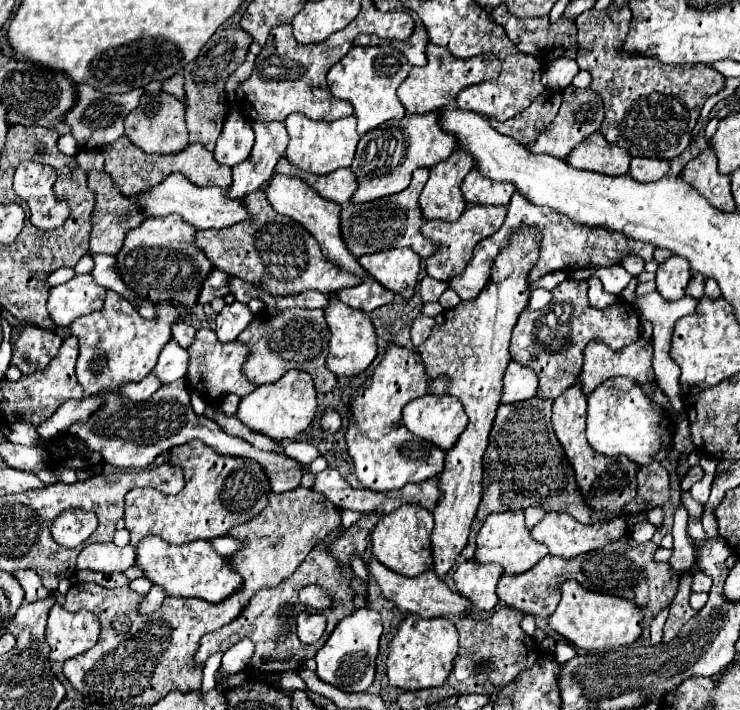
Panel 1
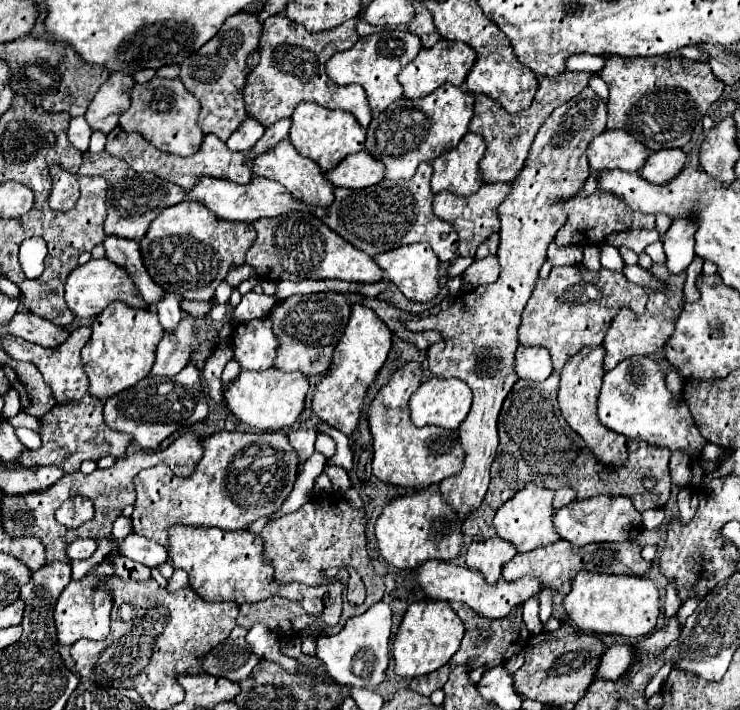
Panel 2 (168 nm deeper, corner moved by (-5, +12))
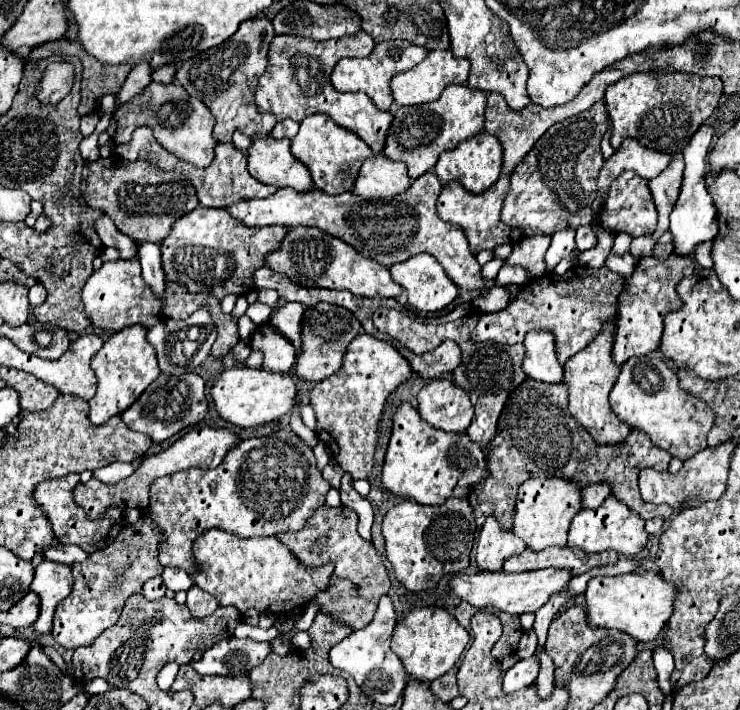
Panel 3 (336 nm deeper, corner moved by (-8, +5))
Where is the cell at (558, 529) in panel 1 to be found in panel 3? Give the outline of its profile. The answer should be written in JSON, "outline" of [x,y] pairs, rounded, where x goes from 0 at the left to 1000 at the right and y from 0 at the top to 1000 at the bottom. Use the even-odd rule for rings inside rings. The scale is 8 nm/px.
{"outline":[[[830,697],[816,703],[816,708],[808,717],[786,717],[776,728],[768,751],[768,768],[784,770],[792,779],[811,779],[819,773],[830,773],[832,779],[841,782],[859,782],[873,770],[873,765],[876,765],[876,751],[870,745],[870,731],[859,725],[859,720],[849,717]]]}

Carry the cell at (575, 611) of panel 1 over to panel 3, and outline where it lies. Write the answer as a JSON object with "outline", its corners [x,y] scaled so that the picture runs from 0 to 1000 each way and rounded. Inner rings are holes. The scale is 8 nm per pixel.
{"outline":[[[854,804],[832,813],[803,813],[792,830],[795,872],[805,883],[835,886],[862,903],[886,903],[911,861],[916,821],[900,818],[886,804]]]}

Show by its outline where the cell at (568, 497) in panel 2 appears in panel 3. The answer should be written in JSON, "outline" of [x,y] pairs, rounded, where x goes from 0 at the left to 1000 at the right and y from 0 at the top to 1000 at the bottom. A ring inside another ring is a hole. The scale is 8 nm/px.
{"outline":[[[814,677],[814,680],[803,680],[797,686],[786,689],[789,697],[789,717],[805,717],[822,697],[827,694],[827,683]]]}

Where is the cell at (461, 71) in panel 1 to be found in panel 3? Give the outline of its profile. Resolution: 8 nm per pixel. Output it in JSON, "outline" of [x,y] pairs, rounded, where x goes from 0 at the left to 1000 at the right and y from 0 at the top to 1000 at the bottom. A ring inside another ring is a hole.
{"outline":[[[581,72],[578,80],[570,89],[565,89],[562,94],[530,108],[530,114],[527,114],[530,139],[541,151],[543,148],[568,148],[568,145],[589,142],[603,120],[630,117],[632,103],[635,103],[635,89],[630,83],[616,83],[611,77],[611,72]]]}

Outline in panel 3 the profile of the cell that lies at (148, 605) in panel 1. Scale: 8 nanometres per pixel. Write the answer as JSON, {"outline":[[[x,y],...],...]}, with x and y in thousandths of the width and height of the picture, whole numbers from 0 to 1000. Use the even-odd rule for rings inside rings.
{"outline":[[[259,827],[259,832],[254,832],[254,844],[251,844],[251,855],[257,858],[257,863],[265,872],[276,872],[278,866],[284,866],[286,861],[295,858],[295,846],[289,838],[273,832],[270,827]]]}

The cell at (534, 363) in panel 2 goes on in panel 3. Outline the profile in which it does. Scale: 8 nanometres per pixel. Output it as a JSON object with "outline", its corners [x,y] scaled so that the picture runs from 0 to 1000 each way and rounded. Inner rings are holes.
{"outline":[[[738,463],[716,466],[708,475],[711,503],[708,503],[708,525],[719,534],[730,534],[735,539],[757,539],[759,514],[751,506],[751,483],[749,472]]]}

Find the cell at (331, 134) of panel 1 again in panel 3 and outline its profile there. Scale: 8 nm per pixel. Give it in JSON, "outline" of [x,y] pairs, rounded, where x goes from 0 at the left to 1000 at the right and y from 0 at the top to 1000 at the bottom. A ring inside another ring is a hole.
{"outline":[[[435,159],[419,162],[405,173],[405,185],[395,196],[392,213],[405,230],[416,235],[424,263],[443,275],[459,275],[459,272],[476,269],[489,230],[505,218],[500,207],[481,187],[454,176],[443,162],[435,162]]]}

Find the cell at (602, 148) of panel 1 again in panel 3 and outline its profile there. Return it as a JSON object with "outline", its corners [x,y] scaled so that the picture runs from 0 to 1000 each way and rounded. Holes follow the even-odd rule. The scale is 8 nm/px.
{"outline":[[[846,196],[841,201],[838,213],[832,213],[822,227],[816,227],[816,238],[811,238],[808,272],[805,272],[805,280],[800,283],[803,300],[811,300],[816,283],[819,283],[819,275],[824,269],[824,258],[841,241],[857,241],[870,252],[884,252],[903,235],[905,227],[908,227],[908,218],[876,210],[876,207],[865,204],[859,196]]]}

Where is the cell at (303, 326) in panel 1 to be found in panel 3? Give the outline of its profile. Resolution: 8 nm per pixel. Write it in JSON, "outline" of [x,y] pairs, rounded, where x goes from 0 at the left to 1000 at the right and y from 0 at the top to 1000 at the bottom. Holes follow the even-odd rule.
{"outline":[[[430,427],[427,432],[414,435],[408,449],[408,500],[403,500],[397,523],[405,534],[430,539],[446,528],[451,528],[462,517],[462,503],[473,480],[489,466],[486,452],[465,432]]]}

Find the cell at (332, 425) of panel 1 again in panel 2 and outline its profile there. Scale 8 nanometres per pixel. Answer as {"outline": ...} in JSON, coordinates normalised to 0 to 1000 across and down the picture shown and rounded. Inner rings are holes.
{"outline":[[[474,428],[474,445],[461,473],[461,482],[450,493],[450,513],[445,527],[428,541],[423,555],[423,580],[445,600],[453,600],[464,611],[474,614],[482,600],[493,549],[509,530],[528,490],[528,465],[520,454],[491,428]]]}

